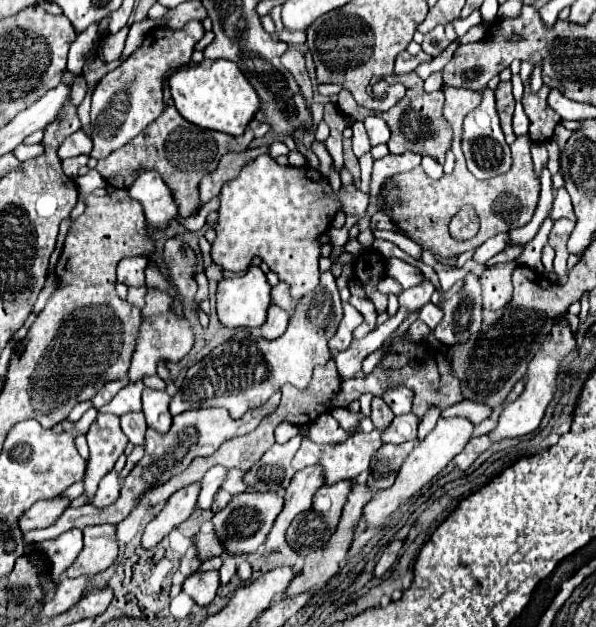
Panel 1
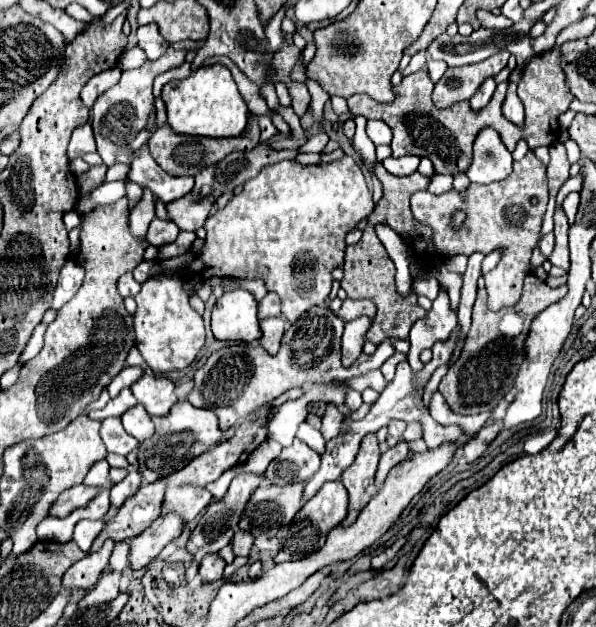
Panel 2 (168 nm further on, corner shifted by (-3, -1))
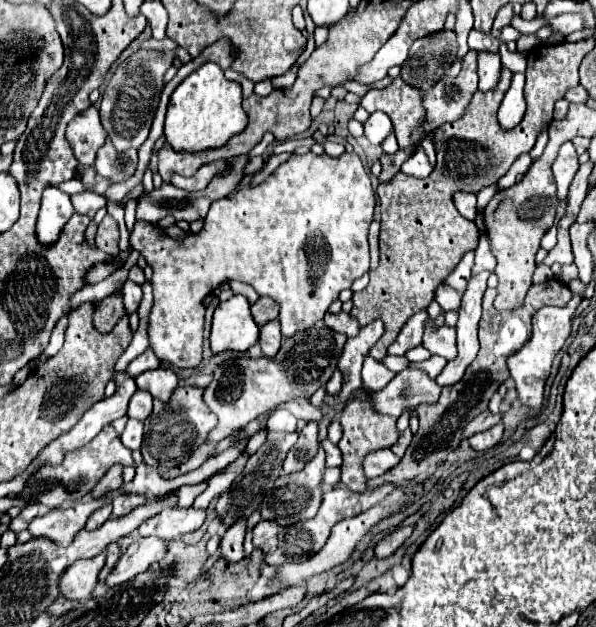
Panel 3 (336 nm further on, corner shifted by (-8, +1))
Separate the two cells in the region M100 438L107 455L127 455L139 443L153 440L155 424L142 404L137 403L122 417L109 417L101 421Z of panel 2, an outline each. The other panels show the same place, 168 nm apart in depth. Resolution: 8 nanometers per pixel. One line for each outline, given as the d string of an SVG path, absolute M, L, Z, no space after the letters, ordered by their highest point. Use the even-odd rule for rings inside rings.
M137 403L132 409L124 412L121 417L124 430L136 438L138 443L153 440L155 434L155 424L152 422L148 411L142 404Z
M109 417L101 421L99 434L107 455L127 455L139 447L136 438L124 430L121 417Z

